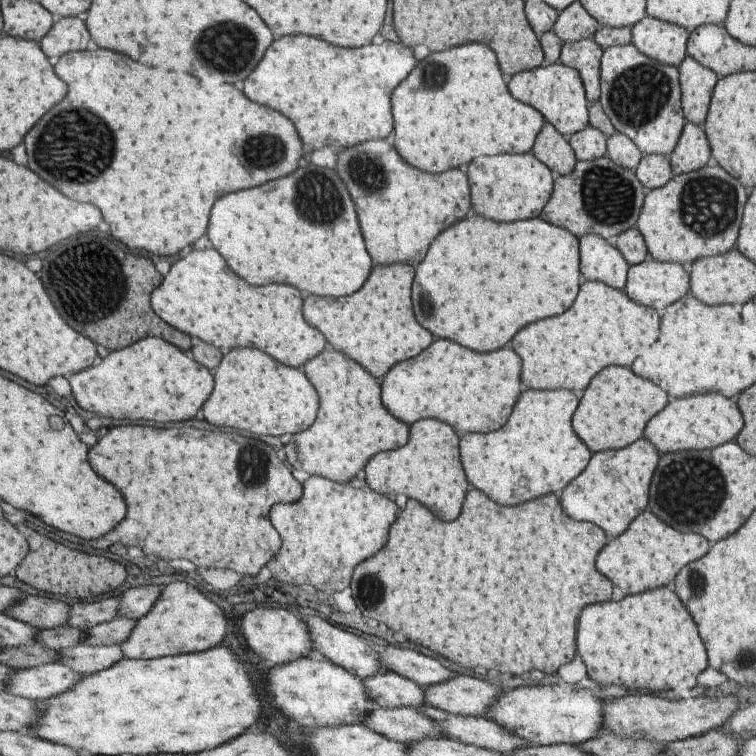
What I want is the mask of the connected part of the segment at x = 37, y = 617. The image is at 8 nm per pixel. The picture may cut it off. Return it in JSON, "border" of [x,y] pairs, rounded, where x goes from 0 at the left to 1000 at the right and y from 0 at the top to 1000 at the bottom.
{"border":[[[34,784],[8,811],[42,831],[56,833],[86,827],[90,820],[90,802],[91,799],[74,791]]]}

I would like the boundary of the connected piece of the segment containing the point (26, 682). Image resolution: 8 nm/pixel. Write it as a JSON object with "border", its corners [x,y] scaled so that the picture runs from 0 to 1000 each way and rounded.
{"border":[[[77,877],[56,878],[42,884],[19,884],[16,899],[5,907],[9,917],[49,929],[79,921],[101,907],[111,892]]]}

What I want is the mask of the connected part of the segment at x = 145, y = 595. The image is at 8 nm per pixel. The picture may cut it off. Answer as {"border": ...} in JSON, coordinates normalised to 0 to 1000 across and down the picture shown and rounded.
{"border":[[[194,774],[172,778],[159,788],[156,816],[183,820],[194,811],[209,794],[218,774]]]}

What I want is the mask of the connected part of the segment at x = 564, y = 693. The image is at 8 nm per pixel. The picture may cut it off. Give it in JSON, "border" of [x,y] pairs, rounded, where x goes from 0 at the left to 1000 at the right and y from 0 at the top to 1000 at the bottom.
{"border":[[[747,902],[735,906],[688,907],[676,915],[664,915],[640,948],[653,952],[672,971],[694,979],[698,985],[765,985],[794,968],[799,958],[799,927],[778,911],[759,913]]]}

